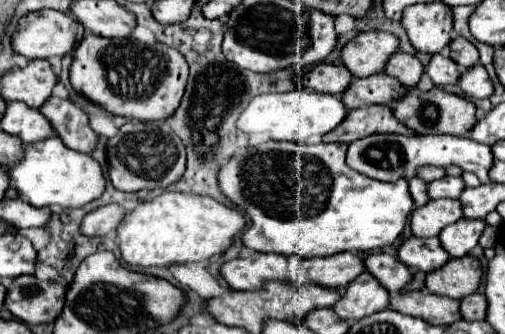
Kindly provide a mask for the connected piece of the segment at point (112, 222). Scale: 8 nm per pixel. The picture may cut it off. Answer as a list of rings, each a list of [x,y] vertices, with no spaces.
[[[105,205],[91,213],[87,213],[81,221],[81,235],[85,237],[103,237],[111,231],[115,231],[117,221],[125,215],[125,209],[121,205]]]

